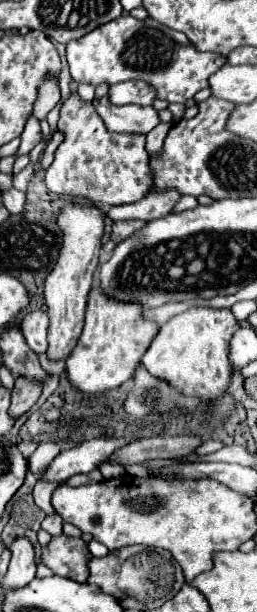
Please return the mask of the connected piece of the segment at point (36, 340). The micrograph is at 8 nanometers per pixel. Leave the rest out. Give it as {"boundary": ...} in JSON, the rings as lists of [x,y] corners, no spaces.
{"boundary":[[[32,311],[24,317],[20,329],[22,329],[22,335],[28,343],[28,347],[40,355],[40,353],[46,353],[48,349],[48,341],[46,341],[46,335],[48,335],[48,315],[44,311]]]}

